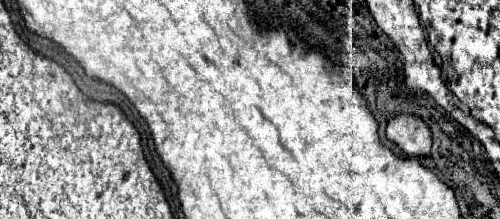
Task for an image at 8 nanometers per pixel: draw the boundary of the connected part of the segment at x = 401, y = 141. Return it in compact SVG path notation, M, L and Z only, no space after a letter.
M399 114L387 124L387 138L407 156L427 156L431 150L431 132L427 124L413 114Z

